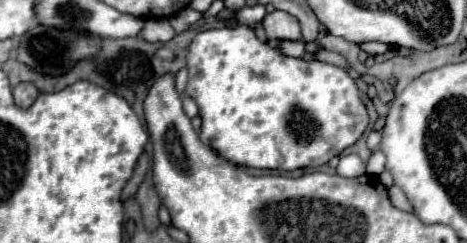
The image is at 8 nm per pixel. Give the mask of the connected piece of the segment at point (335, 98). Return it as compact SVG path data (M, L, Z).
M242 25L198 33L186 55L186 69L186 95L200 107L200 139L234 165L284 171L320 167L354 145L370 121L356 81L344 69L316 59L304 61L282 55L276 47L260 41L252 29Z

